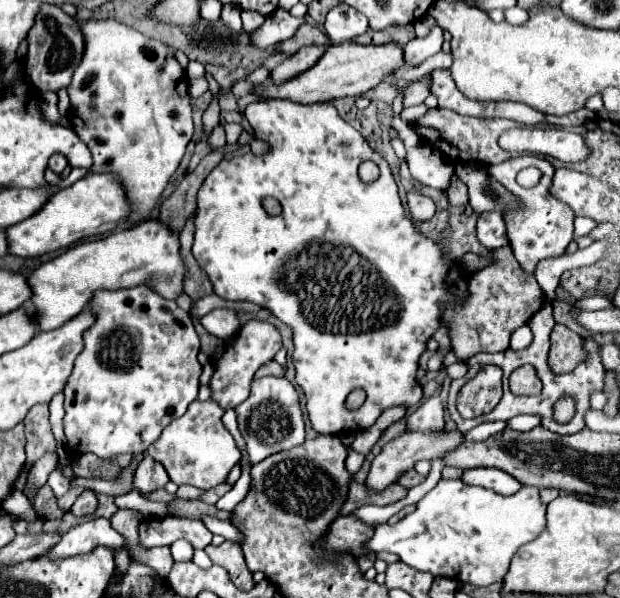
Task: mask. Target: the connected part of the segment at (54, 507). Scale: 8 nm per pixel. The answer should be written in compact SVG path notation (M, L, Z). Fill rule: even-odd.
M44 486L42 492L38 492L38 494L34 496L32 506L34 506L34 510L36 510L38 514L48 516L48 520L52 520L52 518L62 518L62 514L64 514L64 512L58 508L58 504L56 504L56 496L54 496L52 488L48 488L48 486Z

